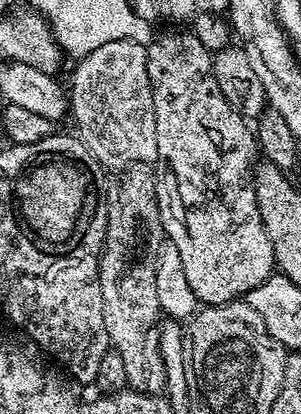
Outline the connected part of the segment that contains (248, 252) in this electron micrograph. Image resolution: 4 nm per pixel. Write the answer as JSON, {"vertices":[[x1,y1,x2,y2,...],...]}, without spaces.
{"vertices":[[176,27,173,33,157,32,152,40,147,42,148,74,154,95,154,111,156,112,156,130,158,131,158,155,154,162,156,171,156,194,160,218,164,224,164,235,178,247,178,255,182,255,182,268,186,271,186,279,190,283,190,291,194,291,197,302,201,306,224,305,228,301,243,298,254,287,258,287,267,277,273,276,276,260,274,251,270,247,270,239,266,239,266,227,262,227,262,215,258,215,258,199,252,186,254,166,258,161,258,146,255,132,250,128,249,122,241,117,230,103,226,103,226,95,215,78,212,70,213,54,187,28]]}

